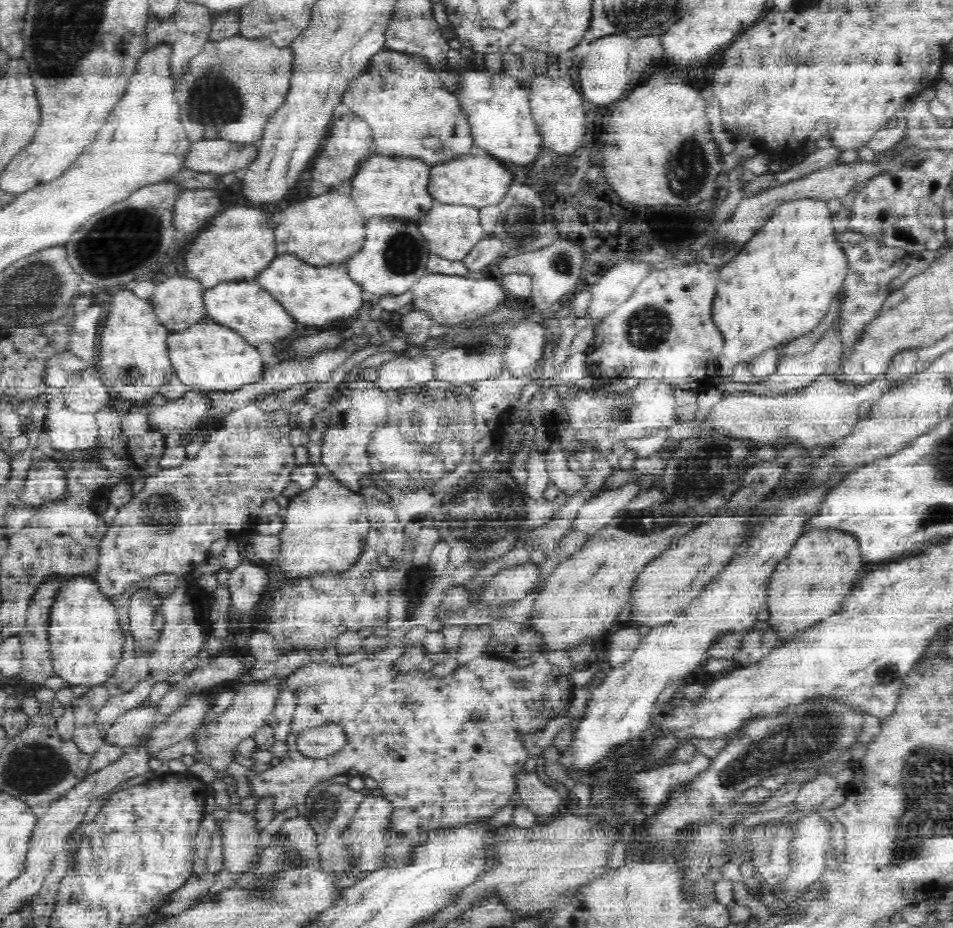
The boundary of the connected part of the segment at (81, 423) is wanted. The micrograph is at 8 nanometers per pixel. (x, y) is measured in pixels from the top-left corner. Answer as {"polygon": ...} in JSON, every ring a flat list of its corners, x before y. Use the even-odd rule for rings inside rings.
{"polygon":[[66,406,48,414,48,426,44,432,50,439,49,446,58,451,83,451,99,444,94,413,76,413]]}

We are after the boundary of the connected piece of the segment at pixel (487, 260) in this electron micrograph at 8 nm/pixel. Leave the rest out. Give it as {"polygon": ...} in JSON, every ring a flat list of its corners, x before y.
{"polygon":[[490,234,474,245,473,249,461,260,463,269,466,273,478,277,478,273,490,266,496,258,501,257,504,250,506,248,502,241]]}

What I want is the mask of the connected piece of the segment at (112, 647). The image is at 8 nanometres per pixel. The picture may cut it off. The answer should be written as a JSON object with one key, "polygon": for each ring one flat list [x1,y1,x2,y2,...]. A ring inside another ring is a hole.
{"polygon":[[80,576,69,581,57,594,48,630,55,675,70,687,100,686,114,674,123,657,126,631,118,624,116,607,100,592,95,580]]}

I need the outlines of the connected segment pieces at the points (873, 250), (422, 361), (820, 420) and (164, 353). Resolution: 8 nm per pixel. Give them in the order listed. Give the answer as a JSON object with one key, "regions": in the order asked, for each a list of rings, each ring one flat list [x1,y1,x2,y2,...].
{"regions":[[[848,228,839,234,841,245,849,258,849,266,842,286,842,293,845,294,840,310,840,325,842,333,842,358,848,360,856,350,860,341,865,335,865,328,878,318,886,300,896,290,892,290,892,282,904,272,912,258,908,250,896,246,888,246,883,240,868,236]],[[397,357,380,365,377,383,380,387,402,388,436,380,437,357]],[[878,374,868,384,850,385,830,375,822,375,807,386,784,395,756,395,752,393,733,393,720,399,706,414,704,420,692,428,692,432,686,440,670,438,659,451,662,463,670,464,678,452,682,450,682,444,686,442,698,442,705,436,722,435,729,440,748,442,751,447,763,446,774,443,779,435,793,435,802,440,803,448,822,447,823,443,841,441,844,437,854,432,853,426,860,421,858,407,866,400,872,404,880,400,884,395,890,394,900,386,904,378,892,378,889,374]],[[132,292,113,295,100,336,101,381,114,388,124,400,130,400,130,404,134,402,135,408,152,409,152,398,177,376,169,357,169,336,169,330,161,325,149,300]]]}

